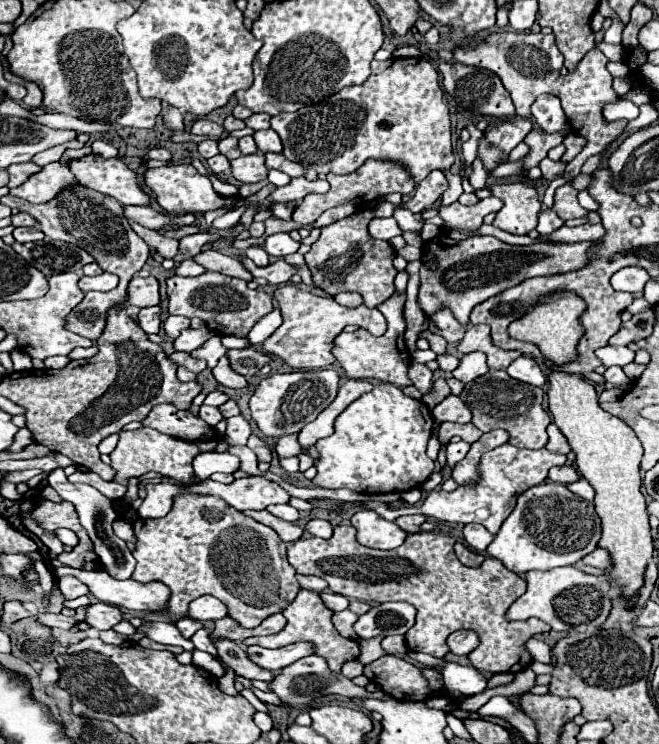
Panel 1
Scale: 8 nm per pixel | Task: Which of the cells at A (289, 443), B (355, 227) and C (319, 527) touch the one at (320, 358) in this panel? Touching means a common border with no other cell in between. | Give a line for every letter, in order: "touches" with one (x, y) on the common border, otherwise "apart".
A: apart
B: touches (369, 307)
C: apart

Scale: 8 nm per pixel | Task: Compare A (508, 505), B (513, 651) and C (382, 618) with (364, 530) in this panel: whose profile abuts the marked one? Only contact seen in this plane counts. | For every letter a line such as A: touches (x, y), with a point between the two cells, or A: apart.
A: touches (378, 514)
B: touches (373, 547)
C: apart

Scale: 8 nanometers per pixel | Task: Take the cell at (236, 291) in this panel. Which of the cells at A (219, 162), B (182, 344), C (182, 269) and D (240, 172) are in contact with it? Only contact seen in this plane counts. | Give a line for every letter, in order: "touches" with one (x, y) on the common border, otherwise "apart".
A: apart
B: touches (210, 328)
C: touches (189, 276)
D: apart

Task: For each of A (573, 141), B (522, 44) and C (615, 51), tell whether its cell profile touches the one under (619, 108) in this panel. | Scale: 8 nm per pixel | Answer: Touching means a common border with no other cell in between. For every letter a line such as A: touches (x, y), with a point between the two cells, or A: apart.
A: apart
B: touches (604, 116)
C: apart

